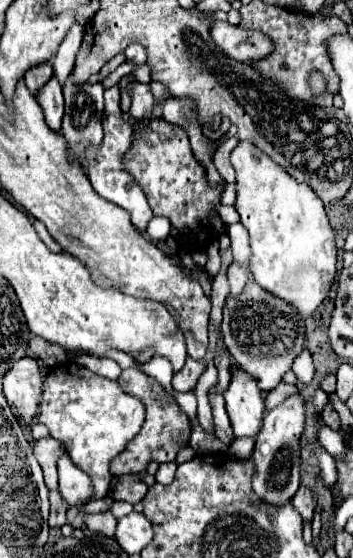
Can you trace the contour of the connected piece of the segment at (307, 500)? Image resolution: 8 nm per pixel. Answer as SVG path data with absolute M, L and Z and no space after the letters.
M300 487L296 497L292 497L292 505L294 509L300 513L302 521L304 523L310 523L312 521L312 515L314 515L314 497L312 497L312 491L306 489L306 487Z

